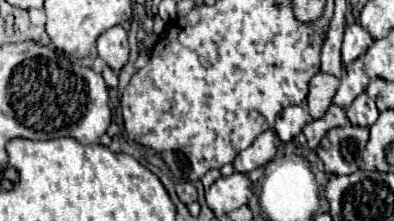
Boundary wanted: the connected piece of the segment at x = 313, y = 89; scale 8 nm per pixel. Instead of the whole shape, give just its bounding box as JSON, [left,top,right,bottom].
[307,73,339,119]

